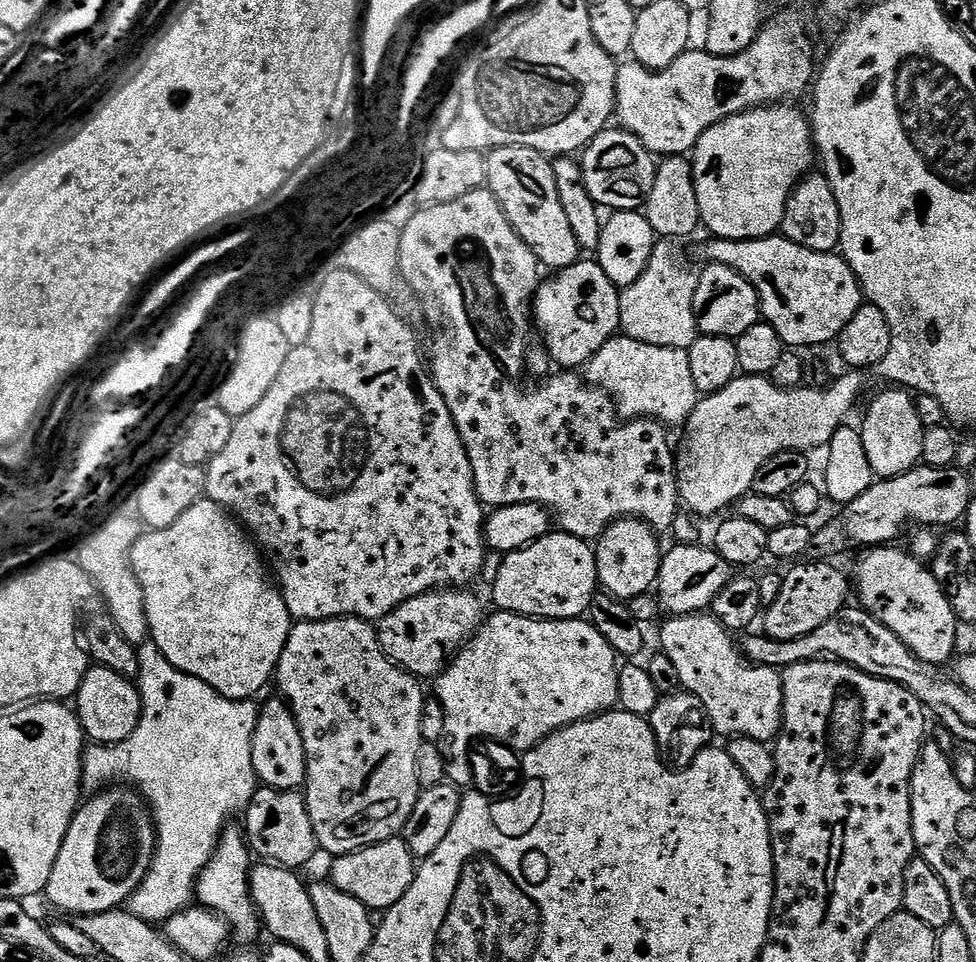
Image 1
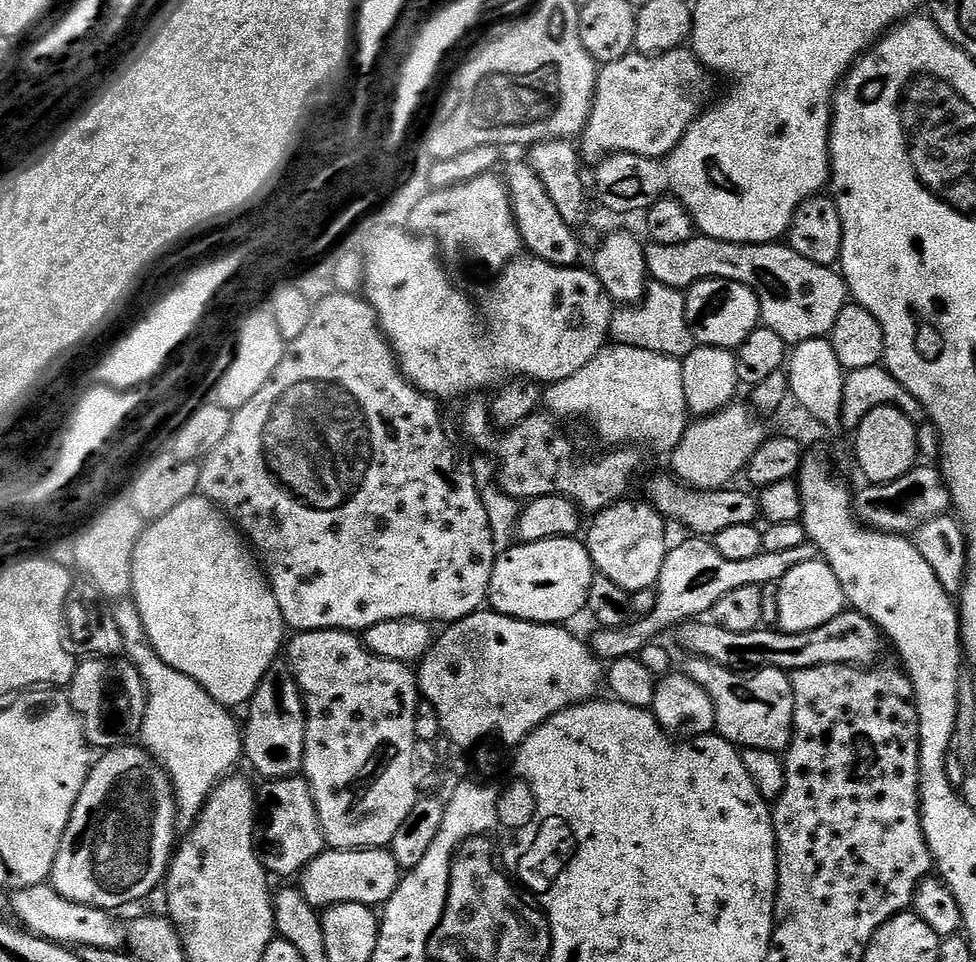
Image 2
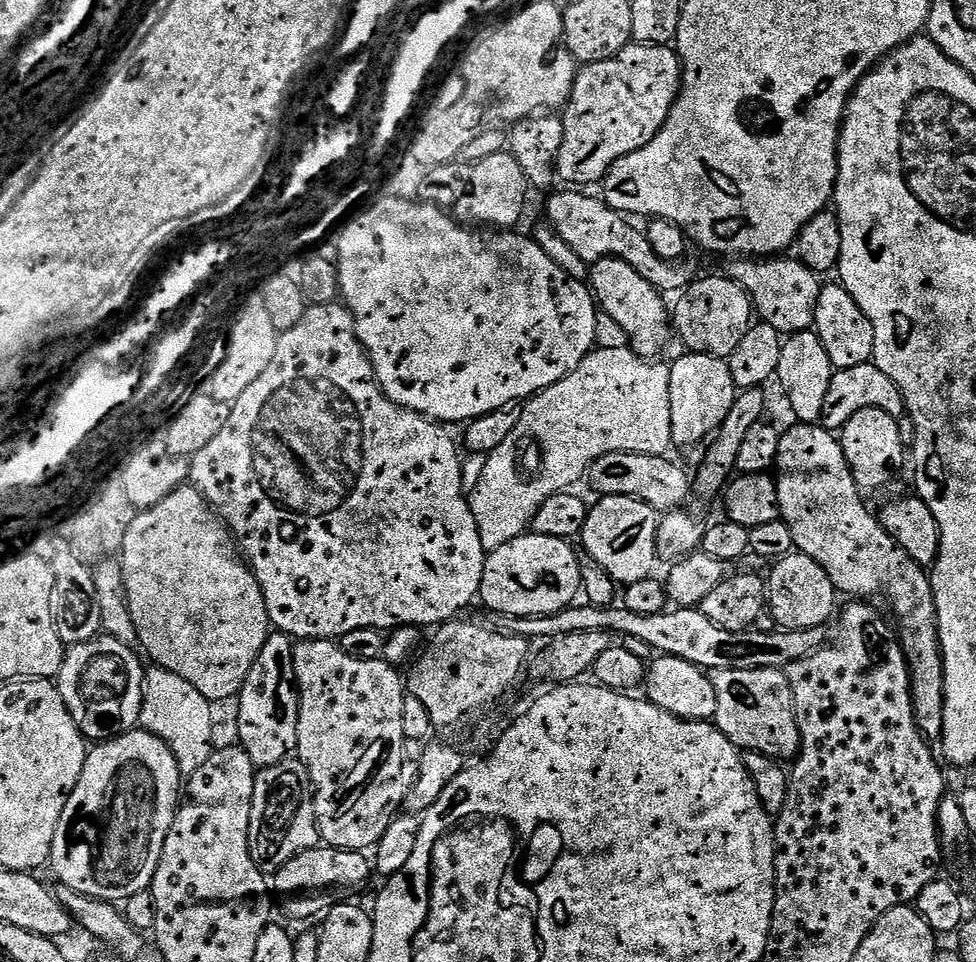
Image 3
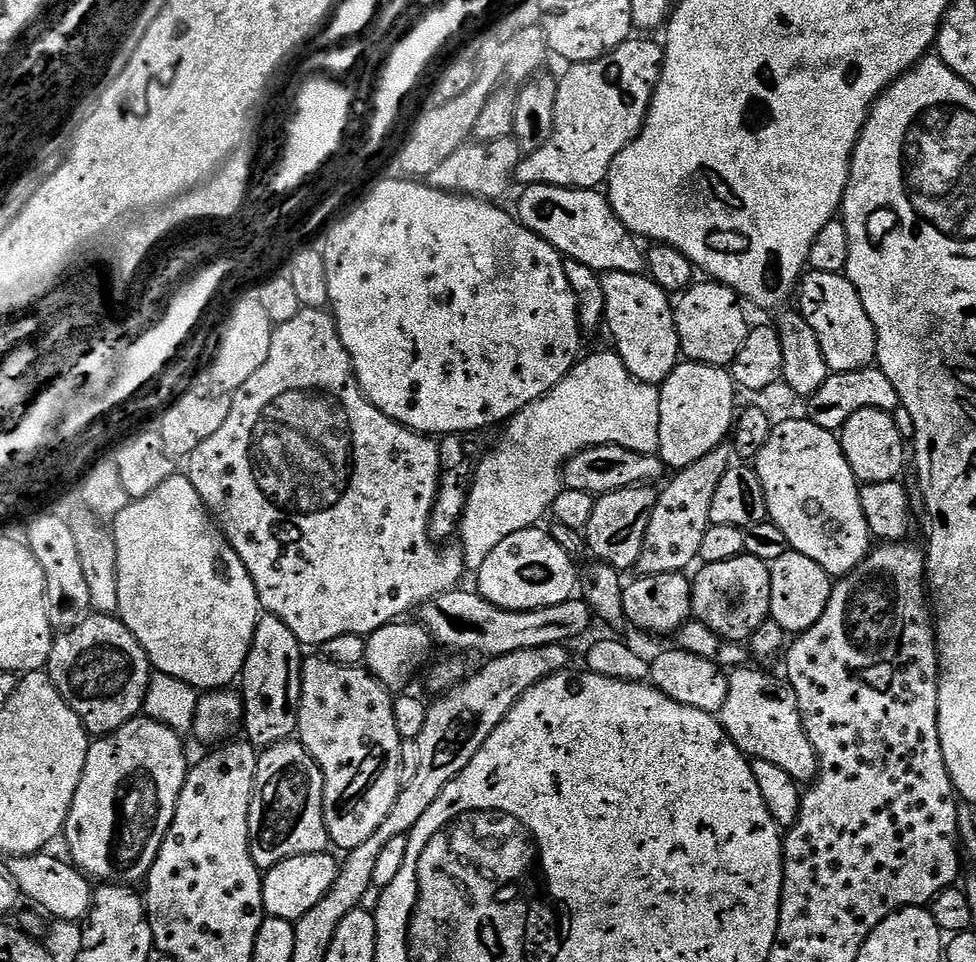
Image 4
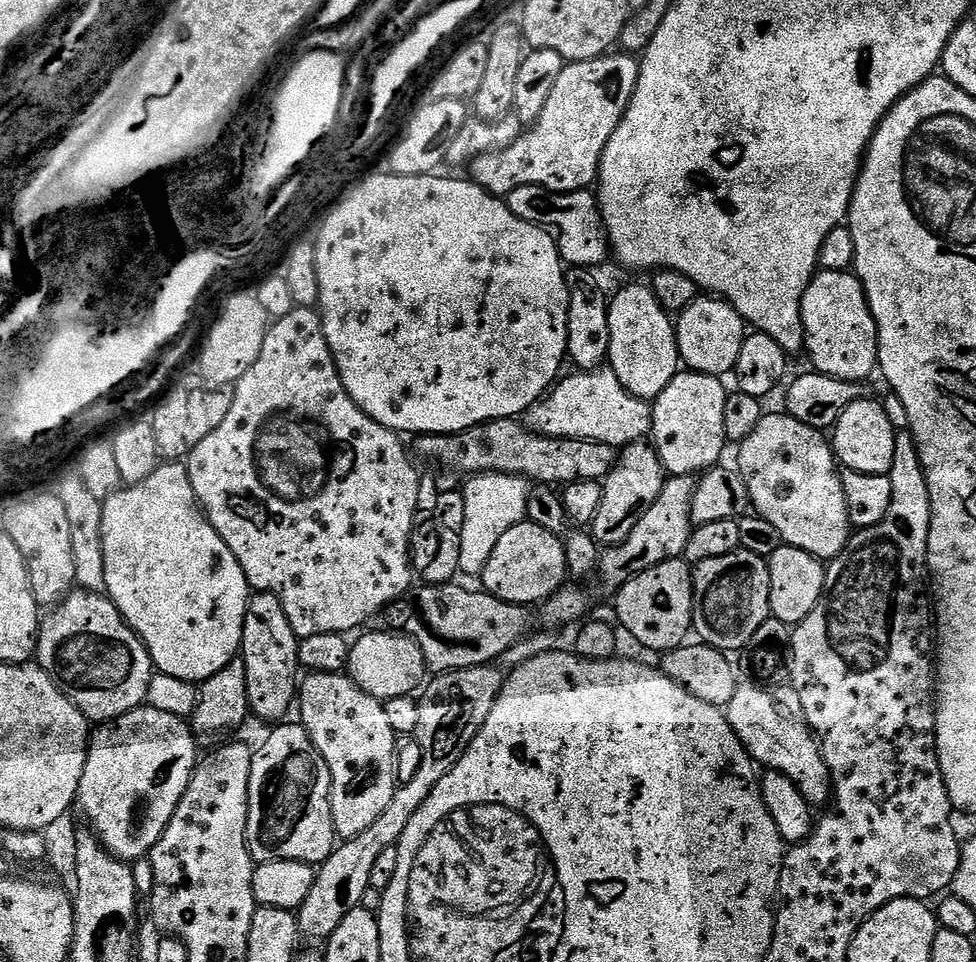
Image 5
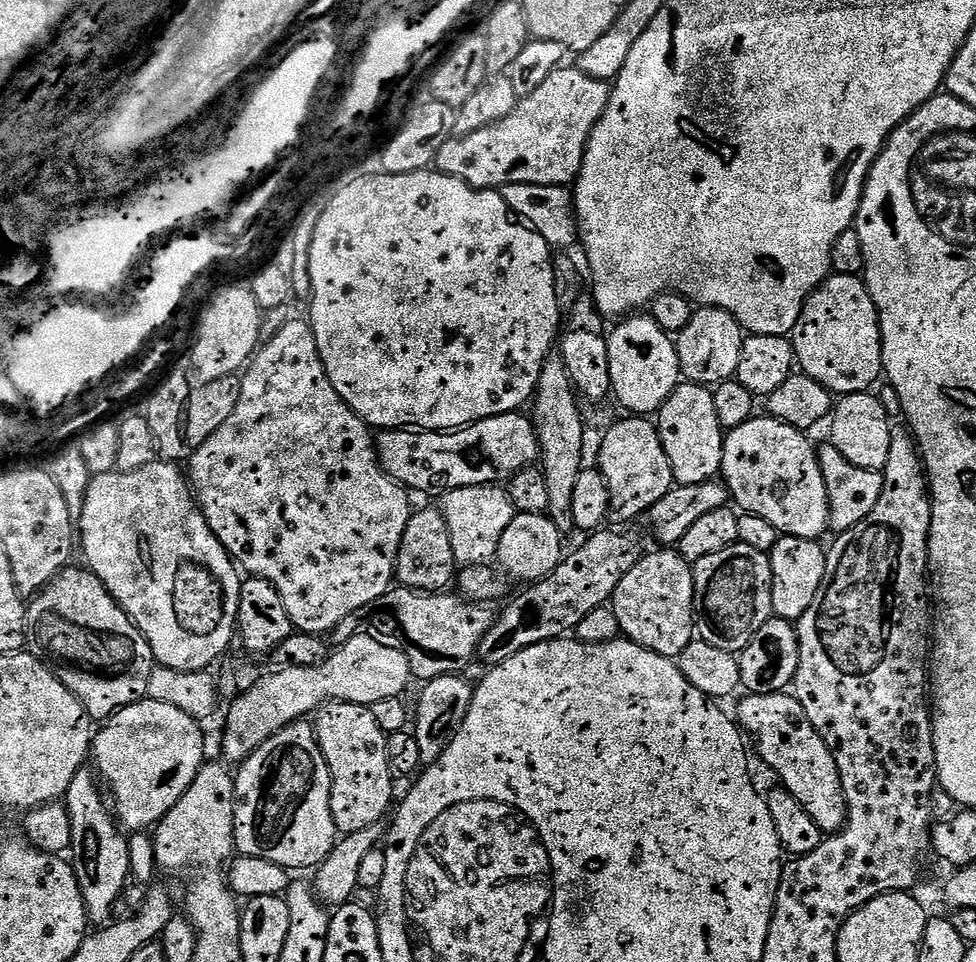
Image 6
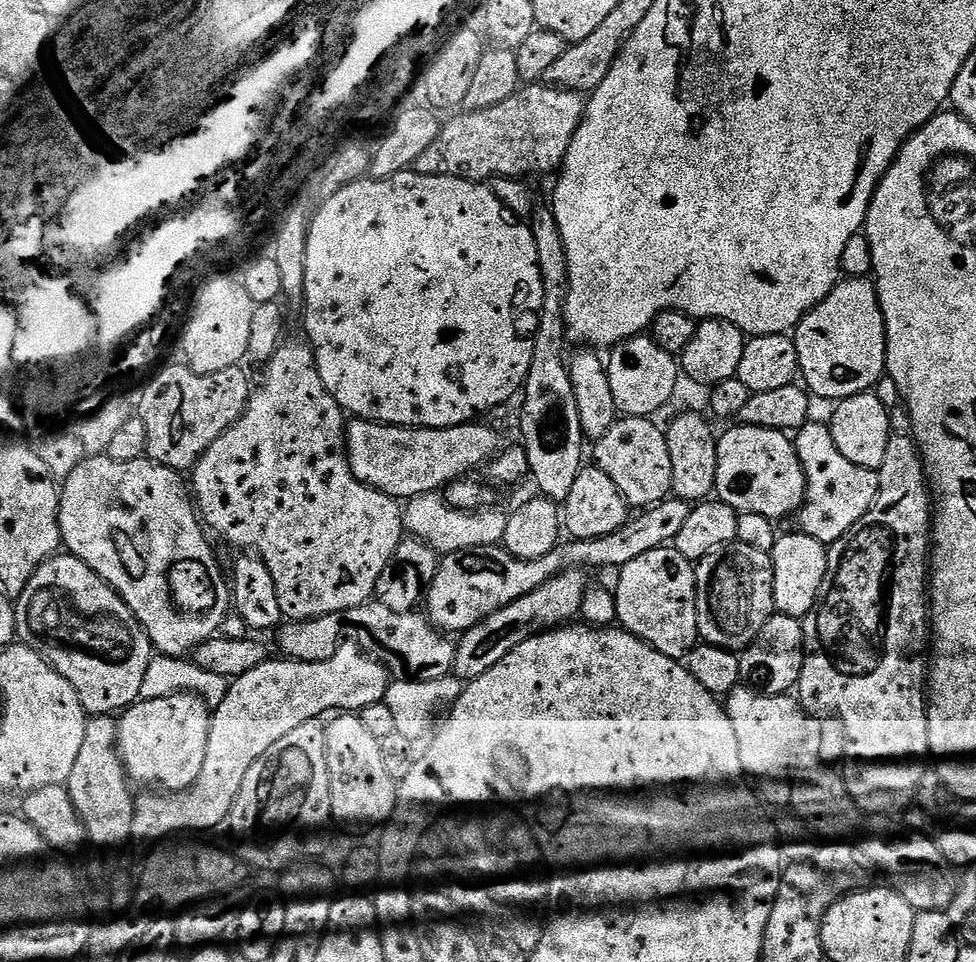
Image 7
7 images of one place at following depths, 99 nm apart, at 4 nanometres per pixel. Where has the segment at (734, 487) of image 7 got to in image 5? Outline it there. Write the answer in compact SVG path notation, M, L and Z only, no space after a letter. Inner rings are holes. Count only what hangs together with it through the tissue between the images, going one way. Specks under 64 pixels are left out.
M769 411L762 418L762 422L758 422L754 434L739 441L740 453L737 454L734 464L740 477L746 482L746 490L752 499L751 507L755 515L777 528L786 544L806 550L806 554L817 556L821 562L830 562L835 556L842 554L854 531L846 506L842 472L829 437L823 431L811 428L783 411L780 412Z

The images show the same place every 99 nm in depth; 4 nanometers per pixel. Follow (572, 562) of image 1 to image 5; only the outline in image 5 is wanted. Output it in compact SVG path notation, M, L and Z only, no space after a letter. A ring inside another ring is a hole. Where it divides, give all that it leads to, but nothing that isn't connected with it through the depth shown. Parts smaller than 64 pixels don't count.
M525 522L514 526L514 530L506 530L498 546L494 546L494 554L490 554L490 562L486 562L484 567L482 588L490 595L497 596L499 600L511 604L540 606L557 590L565 587L568 579L564 540L542 526Z

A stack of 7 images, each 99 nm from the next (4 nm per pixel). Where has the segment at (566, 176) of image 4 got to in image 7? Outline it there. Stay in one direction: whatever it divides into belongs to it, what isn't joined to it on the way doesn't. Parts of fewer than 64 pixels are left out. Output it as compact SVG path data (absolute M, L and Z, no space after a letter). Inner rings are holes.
M532 82L516 89L514 95L498 106L473 112L461 111L452 121L441 127L438 138L430 142L425 152L416 159L414 171L423 176L453 176L463 180L491 182L498 176L528 178L531 172L555 173L570 150L570 142L584 120L586 100L579 92L558 88L547 82Z

